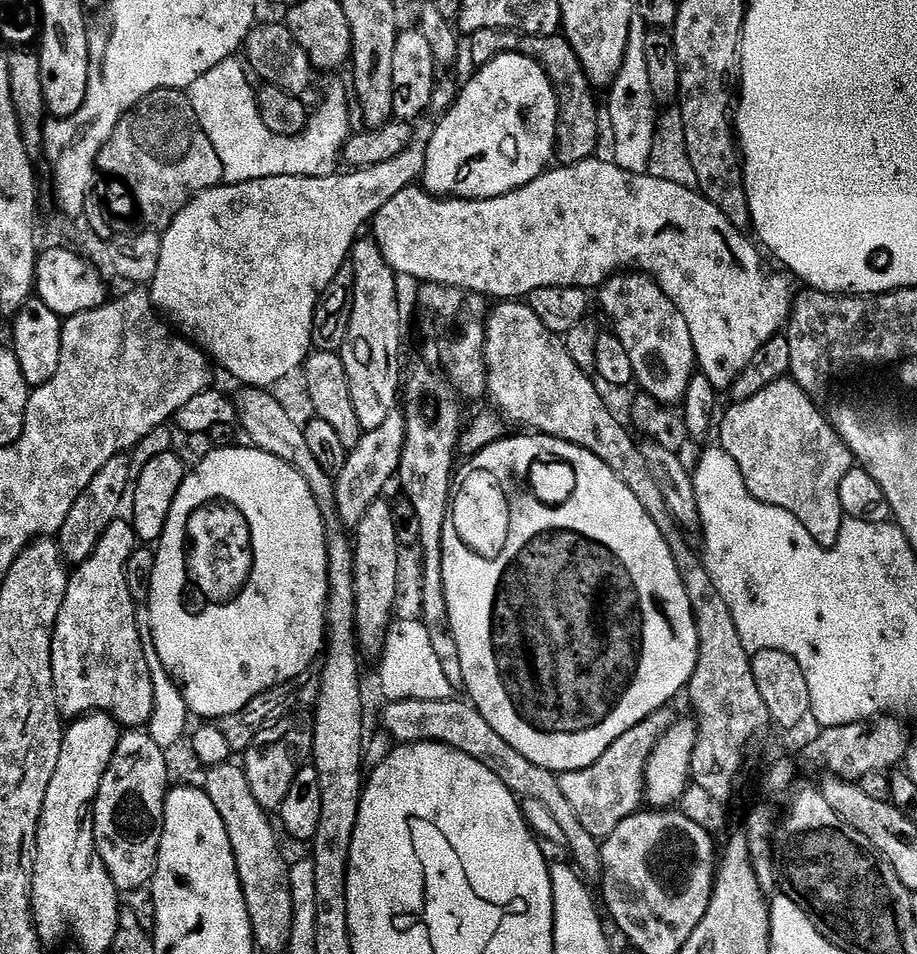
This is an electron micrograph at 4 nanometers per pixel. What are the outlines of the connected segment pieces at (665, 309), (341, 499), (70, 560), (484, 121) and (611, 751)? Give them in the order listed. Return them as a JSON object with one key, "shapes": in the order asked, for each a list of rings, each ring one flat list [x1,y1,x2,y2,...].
{"shapes":[[[636,270,609,276,600,285,598,295,600,308,612,323,611,331,621,340,629,355,635,383,640,383,640,388,660,405,679,405,687,394,697,367,690,329,679,310,651,276]],[[393,410,386,422,382,422,382,426,369,428,363,435,357,442,356,449,347,453,344,465,335,477,336,515,339,523,348,530,355,530,360,525,366,510,370,510,372,503,385,495,384,487,393,483,401,468,404,440,407,438,405,413]],[[118,454,110,458,102,470,86,486,86,490,74,502,70,514,66,516,66,522,62,522,58,533,58,543,60,546,60,555,64,557,69,565,78,566,90,558,92,551,98,546,102,534,109,528,113,520,121,513,120,503,125,503,126,497,130,492,130,485,134,480,134,468,128,465,129,457,124,454]],[[506,52,479,65,475,71,472,81,461,90,452,109,441,118,432,137,426,140,422,184,437,198,498,198,534,182,534,178,541,176,554,160,560,110,552,80,543,65,522,53]],[[665,706,639,720,622,738,618,738,590,766,574,772,563,772,559,775,559,783,563,797,570,802,570,807,578,816,578,822,586,833,596,841,603,841,626,818,630,818,641,807,640,799,646,796,646,773,648,760,656,749,656,741,661,740,666,730,676,723,677,713]]]}

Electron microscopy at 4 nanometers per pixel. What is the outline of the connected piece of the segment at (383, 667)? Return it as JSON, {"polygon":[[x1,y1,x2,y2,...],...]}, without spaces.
{"polygon":[[393,619,388,626,380,660,380,688,384,691,384,700,427,700,435,699,438,692,425,688,426,684,438,684,442,680,434,662,436,648,432,645,432,636,426,623,421,621,400,621]]}

